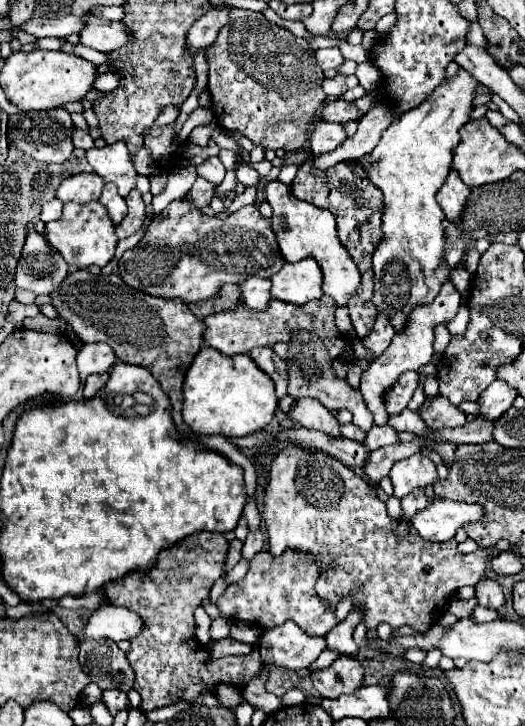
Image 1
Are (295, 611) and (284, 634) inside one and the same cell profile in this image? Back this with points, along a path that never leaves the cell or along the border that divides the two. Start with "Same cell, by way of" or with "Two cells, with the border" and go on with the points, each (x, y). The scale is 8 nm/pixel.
Two cells, with the border (264, 628), (278, 627), (287, 621), (294, 621), (309, 635), (325, 638)

